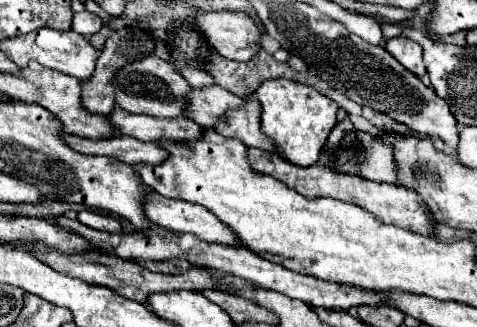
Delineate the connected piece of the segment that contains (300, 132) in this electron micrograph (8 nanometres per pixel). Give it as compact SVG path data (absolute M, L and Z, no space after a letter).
M270 79L262 83L256 91L256 99L262 105L262 131L274 141L278 155L298 167L310 167L318 163L320 151L324 149L326 139L336 125L338 105L320 95L316 89L288 79Z

